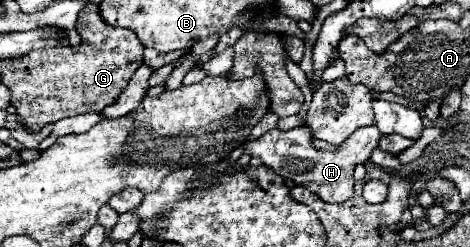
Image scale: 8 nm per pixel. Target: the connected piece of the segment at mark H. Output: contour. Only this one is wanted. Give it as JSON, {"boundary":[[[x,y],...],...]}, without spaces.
{"boundary":[[[308,126],[304,128],[294,128],[294,130],[268,130],[260,138],[246,140],[242,146],[252,158],[260,158],[264,166],[272,168],[276,174],[282,178],[290,180],[296,186],[304,186],[310,192],[318,194],[324,202],[346,202],[352,196],[352,170],[356,164],[364,164],[370,160],[372,150],[378,146],[380,130],[376,126],[366,126],[356,130],[340,150],[336,152],[326,152],[326,150],[316,150],[312,146],[312,134]]]}

